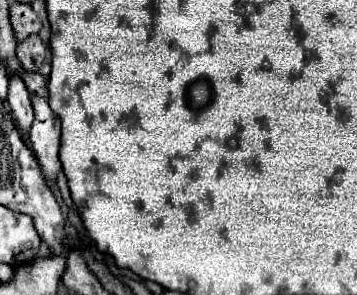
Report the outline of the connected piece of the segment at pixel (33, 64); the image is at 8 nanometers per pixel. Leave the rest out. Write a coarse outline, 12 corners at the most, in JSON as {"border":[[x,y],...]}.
{"border":[[37,34],[17,44],[23,70],[39,72],[45,46]]}

